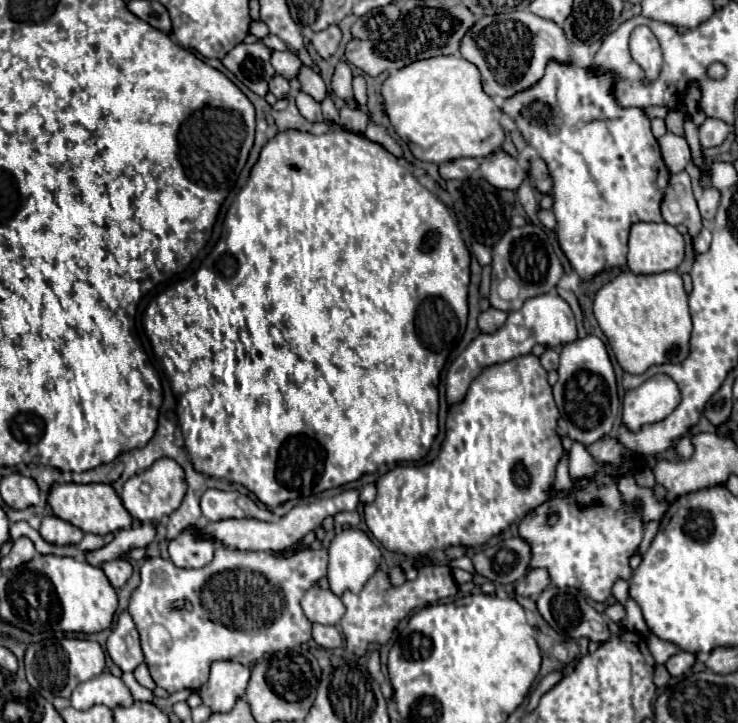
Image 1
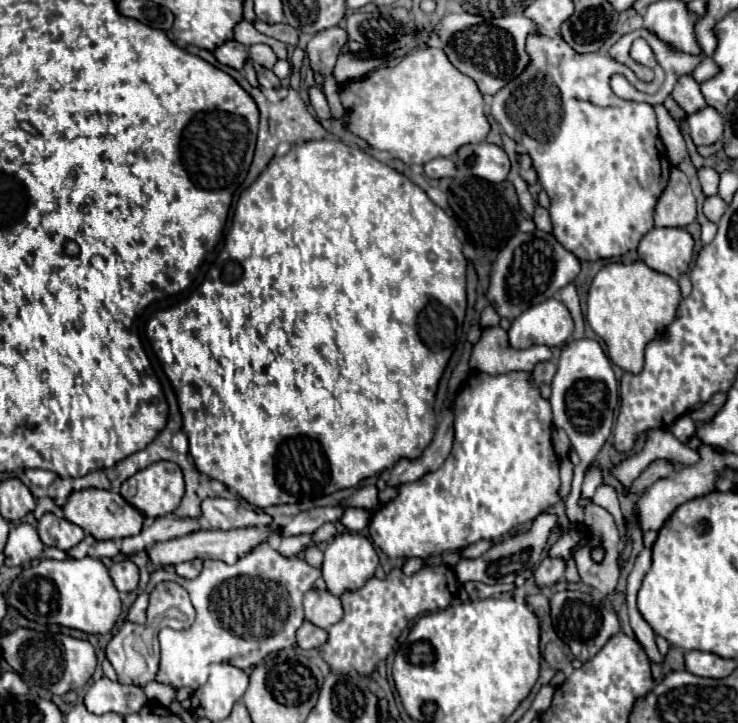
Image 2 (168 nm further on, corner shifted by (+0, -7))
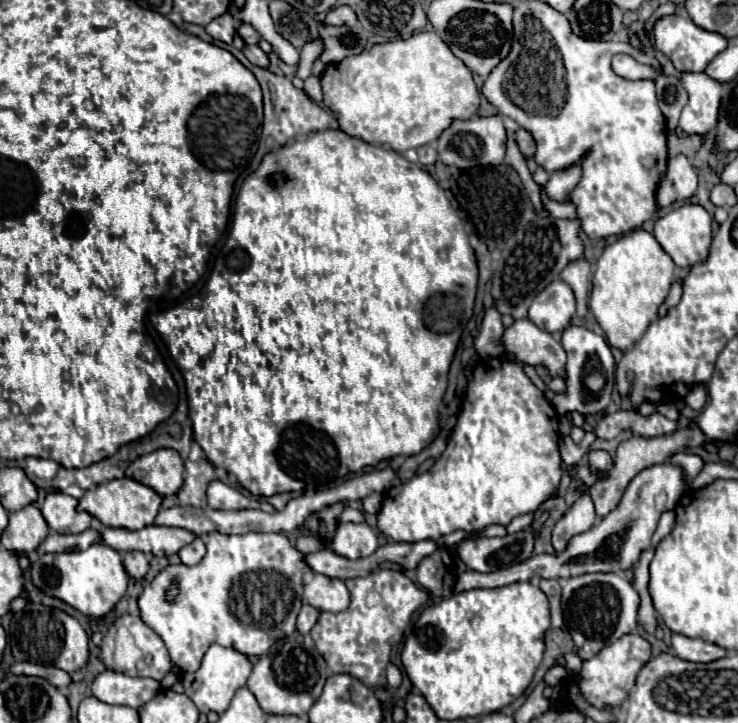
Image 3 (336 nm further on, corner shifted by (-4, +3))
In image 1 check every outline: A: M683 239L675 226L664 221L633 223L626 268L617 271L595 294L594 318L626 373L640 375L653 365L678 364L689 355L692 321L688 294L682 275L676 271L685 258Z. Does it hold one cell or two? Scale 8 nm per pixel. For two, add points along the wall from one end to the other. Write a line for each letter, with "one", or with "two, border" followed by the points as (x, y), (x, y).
A: two, border (626, 268), (637, 273), (675, 271)

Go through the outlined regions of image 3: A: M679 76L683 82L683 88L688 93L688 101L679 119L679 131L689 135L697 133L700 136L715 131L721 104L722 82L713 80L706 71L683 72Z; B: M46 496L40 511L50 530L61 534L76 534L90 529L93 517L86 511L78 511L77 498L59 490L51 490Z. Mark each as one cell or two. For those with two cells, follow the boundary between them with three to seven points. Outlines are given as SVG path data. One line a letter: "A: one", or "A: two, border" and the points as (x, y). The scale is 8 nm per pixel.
A: one
B: one

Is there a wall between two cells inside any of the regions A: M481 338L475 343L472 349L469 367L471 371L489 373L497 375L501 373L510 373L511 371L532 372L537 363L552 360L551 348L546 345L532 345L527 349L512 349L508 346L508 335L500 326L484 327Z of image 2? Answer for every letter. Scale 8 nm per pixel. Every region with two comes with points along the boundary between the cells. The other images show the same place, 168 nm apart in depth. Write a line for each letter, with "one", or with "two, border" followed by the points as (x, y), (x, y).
A: one

